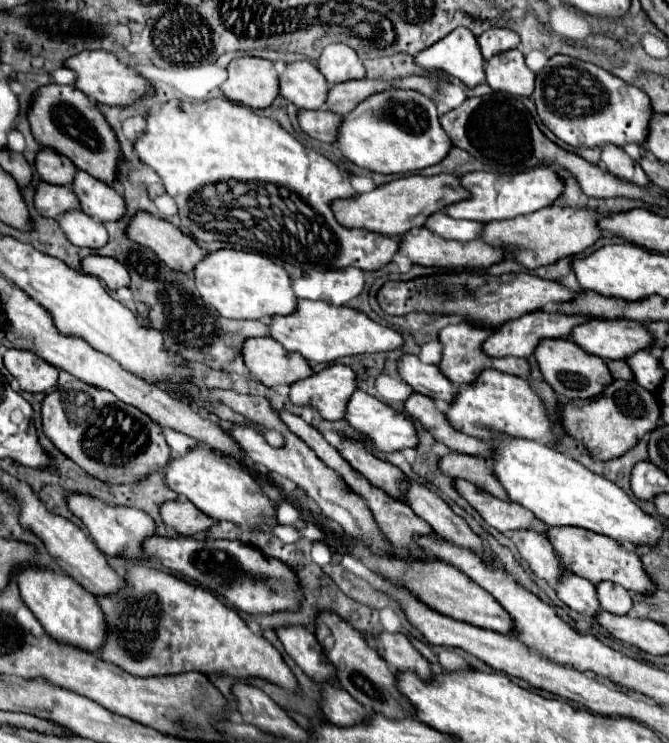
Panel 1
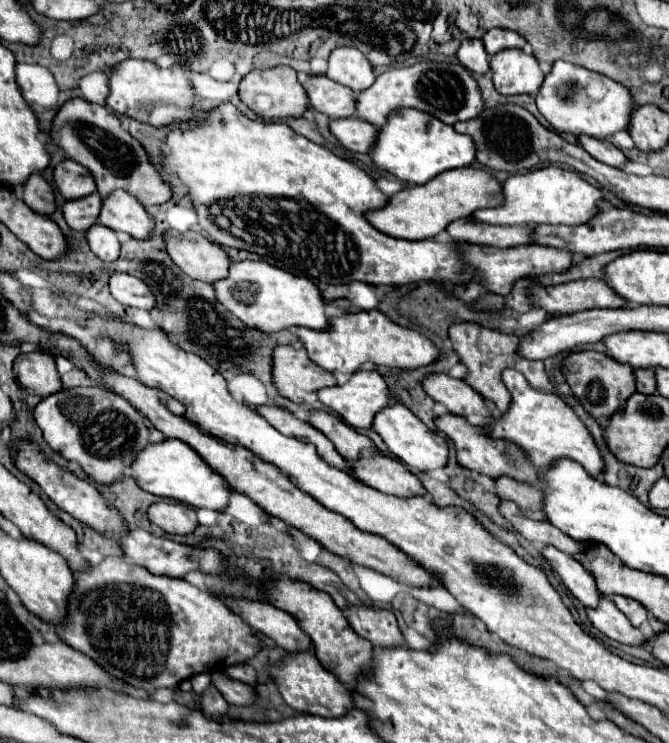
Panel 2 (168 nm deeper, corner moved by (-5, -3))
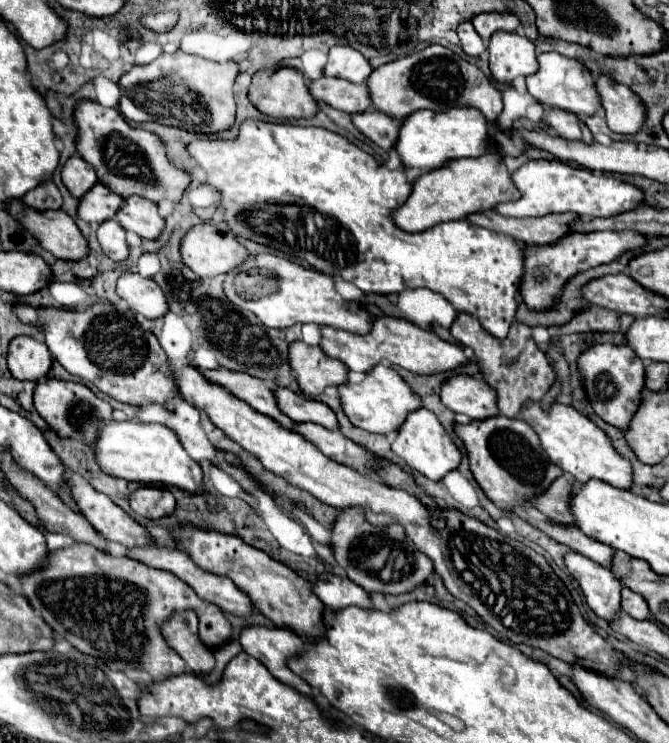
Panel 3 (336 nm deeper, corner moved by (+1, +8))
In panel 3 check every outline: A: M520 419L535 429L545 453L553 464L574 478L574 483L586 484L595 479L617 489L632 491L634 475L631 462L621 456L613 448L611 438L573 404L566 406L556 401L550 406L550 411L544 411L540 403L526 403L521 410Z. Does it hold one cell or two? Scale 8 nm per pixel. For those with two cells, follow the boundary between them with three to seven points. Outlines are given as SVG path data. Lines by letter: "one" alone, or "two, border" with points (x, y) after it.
A: one

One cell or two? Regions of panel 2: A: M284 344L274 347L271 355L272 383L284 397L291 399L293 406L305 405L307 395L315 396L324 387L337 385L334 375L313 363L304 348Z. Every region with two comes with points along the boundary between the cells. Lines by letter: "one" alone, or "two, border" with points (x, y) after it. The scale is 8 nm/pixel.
A: one

